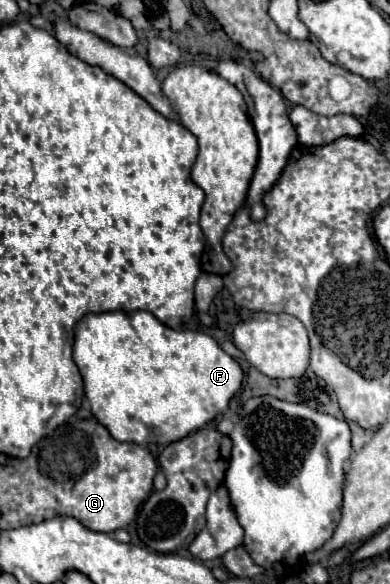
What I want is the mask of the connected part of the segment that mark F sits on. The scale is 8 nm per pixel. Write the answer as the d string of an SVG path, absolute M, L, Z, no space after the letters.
M106 311L106 313L88 313L88 315L84 315L74 325L72 357L74 357L74 363L80 369L82 379L84 379L84 397L90 401L92 415L98 419L100 425L104 425L108 429L110 437L120 441L120 443L124 443L124 441L130 441L130 443L152 443L152 435L156 435L158 443L164 443L164 445L172 443L172 441L180 441L180 437L186 437L188 433L192 433L196 429L202 429L204 425L212 423L216 419L216 415L222 413L228 407L228 401L240 389L242 377L244 377L240 365L210 335L204 335L200 331L188 331L188 329L184 329L184 331L170 329L168 325L160 323L150 311L132 311L132 313L126 313L126 311Z

